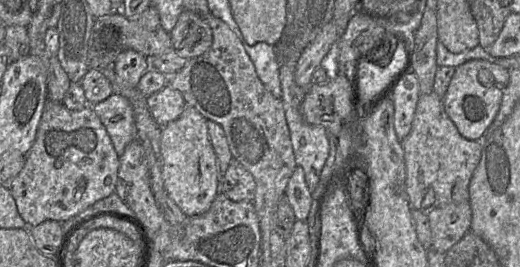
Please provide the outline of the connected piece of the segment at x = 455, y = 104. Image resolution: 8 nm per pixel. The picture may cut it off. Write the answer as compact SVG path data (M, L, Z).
M472 59L455 68L445 96L444 108L462 137L468 140L479 140L493 123L501 105L502 88L497 85L483 86L478 80L480 69L488 68L486 60Z

